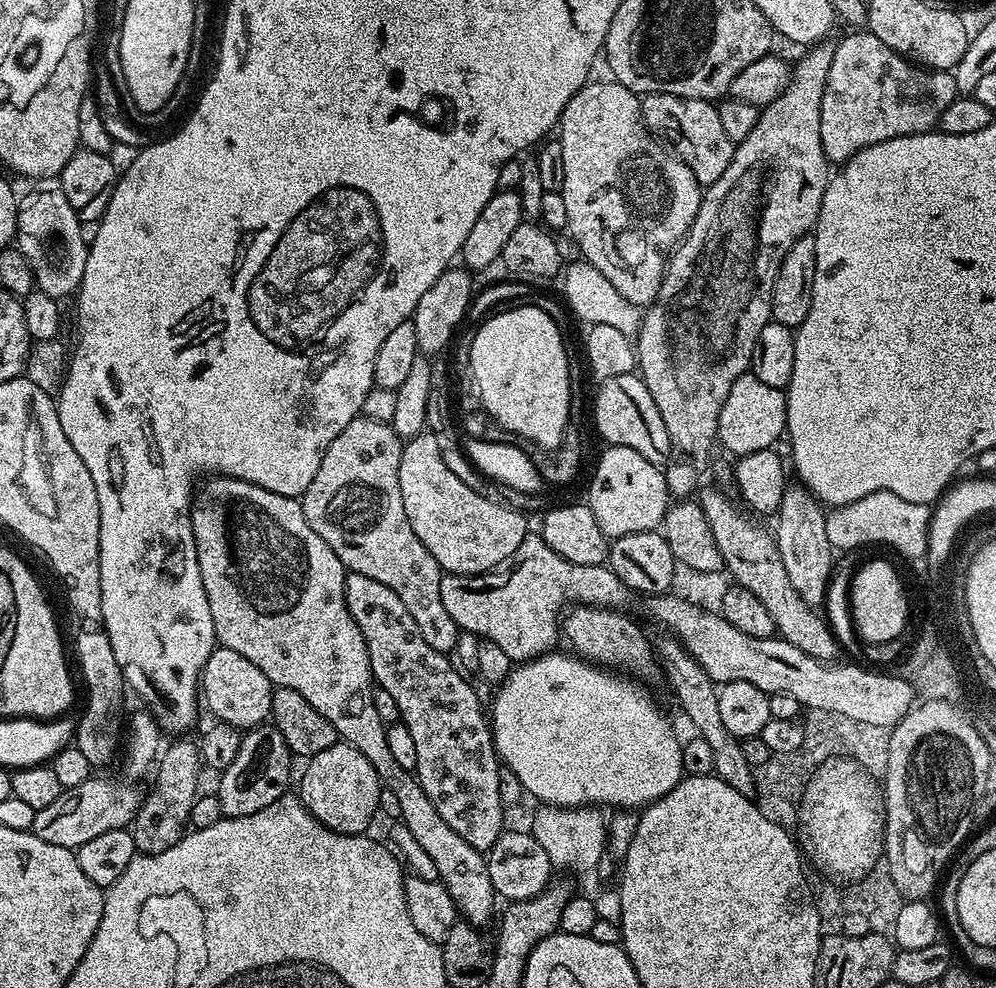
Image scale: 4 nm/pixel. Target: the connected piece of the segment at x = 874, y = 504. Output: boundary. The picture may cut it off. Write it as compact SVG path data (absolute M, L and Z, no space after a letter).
M875 492L858 498L853 504L839 505L827 513L826 538L830 538L833 549L860 548L863 544L885 544L890 550L895 543L903 548L903 554L922 553L927 548L927 530L933 509L927 504L906 502L898 494Z

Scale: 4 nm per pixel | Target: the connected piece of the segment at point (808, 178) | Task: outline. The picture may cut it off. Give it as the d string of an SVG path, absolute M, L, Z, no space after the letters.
M821 42L811 45L805 52L808 53L791 69L788 85L781 89L778 98L774 98L760 108L760 117L758 122L754 122L754 130L750 130L750 134L746 134L746 138L742 138L742 142L733 147L730 166L726 166L726 170L722 170L722 178L707 185L698 214L690 226L687 236L676 245L671 253L655 301L647 305L645 312L648 313L645 314L644 321L640 324L640 337L637 335L634 340L642 379L662 414L662 422L666 422L666 430L672 439L673 449L688 458L706 455L712 448L712 440L714 444L717 439L718 414L726 402L726 394L730 394L730 386L734 386L737 378L751 369L752 355L754 346L758 342L758 334L762 334L762 326L766 326L772 320L772 291L774 282L778 278L778 270L786 258L788 248L815 229L816 219L822 206L822 198L826 194L826 186L830 179L830 171L828 172L830 162L826 158L822 146L822 94L826 90L826 74L830 74L834 47L831 43Z

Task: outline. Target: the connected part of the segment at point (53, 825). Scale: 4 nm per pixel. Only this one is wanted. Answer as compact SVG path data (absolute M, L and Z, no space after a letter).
M89 778L82 782L82 786L61 792L55 802L50 802L50 806L38 810L32 833L42 838L42 842L75 850L82 846L82 842L91 842L98 838L98 834L106 834L106 830L128 828L140 809L142 792L134 785L123 784L120 780L96 779Z

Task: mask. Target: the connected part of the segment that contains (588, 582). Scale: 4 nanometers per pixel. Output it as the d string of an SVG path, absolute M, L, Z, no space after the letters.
M529 534L522 538L522 546L514 550L512 559L506 566L493 568L491 572L481 572L478 576L459 576L453 572L441 575L442 606L446 606L446 614L454 618L457 629L473 632L480 640L492 640L514 662L527 662L546 656L557 647L556 639L562 636L562 616L560 611L567 604L571 606L587 606L589 608L627 609L627 604L634 599L632 589L628 588L604 564L594 566L578 566L574 562L566 562L539 534Z

